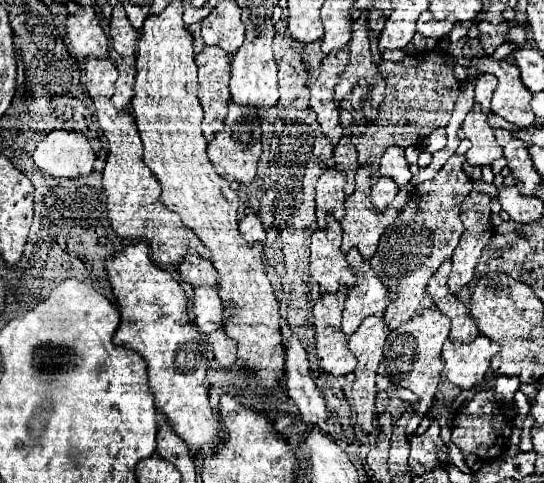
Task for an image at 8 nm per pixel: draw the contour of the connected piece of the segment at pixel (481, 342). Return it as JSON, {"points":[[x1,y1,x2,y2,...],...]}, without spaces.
{"points":[[483,334,469,344,457,344,447,340,441,354,443,358,441,380,461,390,471,390,475,384,485,380,485,372,489,370,489,362,497,354,497,350,499,344,485,338]]}

